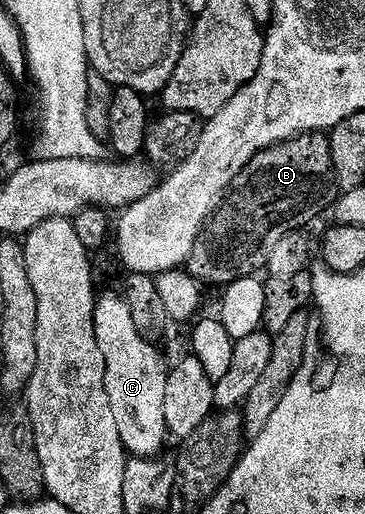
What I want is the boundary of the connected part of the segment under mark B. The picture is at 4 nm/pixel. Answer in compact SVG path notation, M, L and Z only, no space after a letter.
M308 132L305 136L297 136L285 140L283 144L272 146L256 154L256 158L252 158L252 162L248 162L244 170L240 170L230 191L214 209L214 215L207 220L205 228L199 234L192 254L186 259L185 271L206 286L217 280L224 280L229 285L238 279L253 277L265 269L276 242L280 242L286 232L303 231L307 227L305 224L312 223L325 208L327 211L328 206L333 205L339 195L334 182L329 135Z

